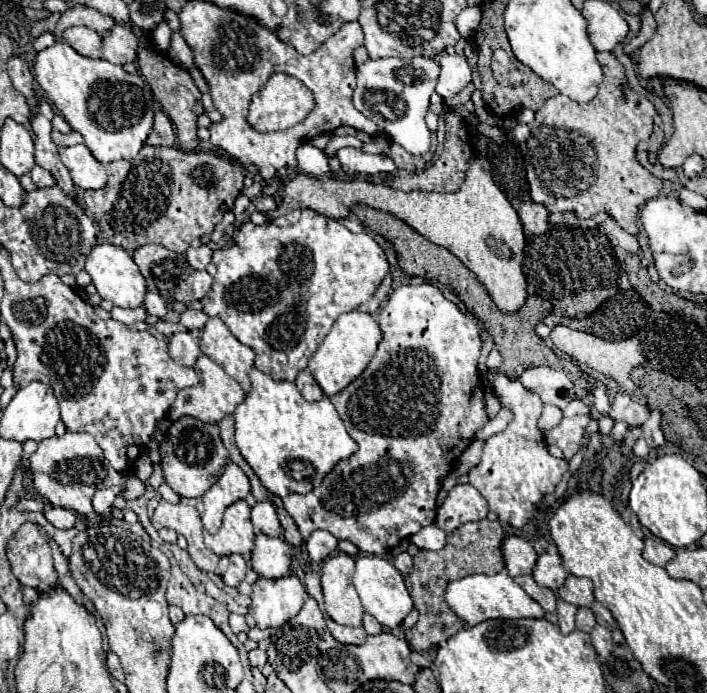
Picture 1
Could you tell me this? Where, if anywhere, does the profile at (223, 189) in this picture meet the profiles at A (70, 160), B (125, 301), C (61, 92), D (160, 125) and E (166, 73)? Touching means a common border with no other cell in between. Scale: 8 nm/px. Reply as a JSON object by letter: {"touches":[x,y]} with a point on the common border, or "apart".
{"A":{"touches":[102,186]},"B":{"touches":[118,246]},"C":{"touches":[127,158]},"D":{"touches":[161,145]},"E":{"touches":[186,150]}}

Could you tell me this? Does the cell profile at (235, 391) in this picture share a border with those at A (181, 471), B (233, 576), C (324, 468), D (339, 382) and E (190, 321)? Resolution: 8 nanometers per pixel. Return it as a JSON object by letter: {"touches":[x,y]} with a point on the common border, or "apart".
{"A":{"touches":[195,418]},"B":"apart","C":{"touches":[239,403]},"D":"apart","E":"apart"}

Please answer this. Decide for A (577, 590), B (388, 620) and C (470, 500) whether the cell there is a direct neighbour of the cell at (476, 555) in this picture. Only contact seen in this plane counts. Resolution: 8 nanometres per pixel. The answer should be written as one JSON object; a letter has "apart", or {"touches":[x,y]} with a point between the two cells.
{"A":"apart","B":{"touches":[409,593]},"C":{"touches":[466,523]}}

